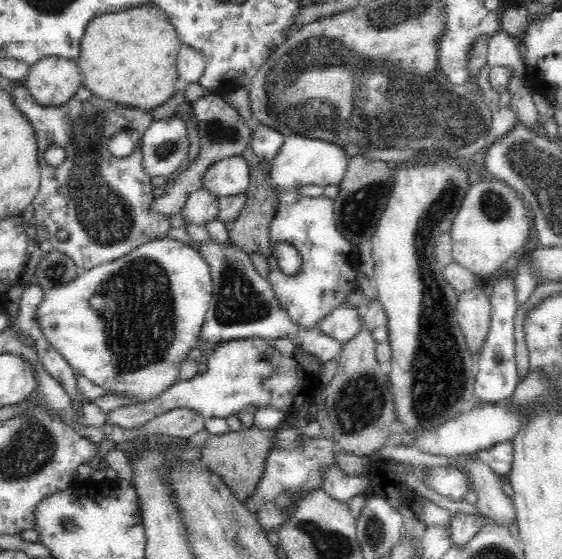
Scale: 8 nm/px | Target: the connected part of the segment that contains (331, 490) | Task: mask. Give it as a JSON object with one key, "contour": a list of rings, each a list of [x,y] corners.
{"contour":[[[334,468],[326,472],[321,490],[327,492],[338,502],[347,502],[353,497],[364,494],[369,489],[370,480],[367,475],[348,476],[340,468]]]}

